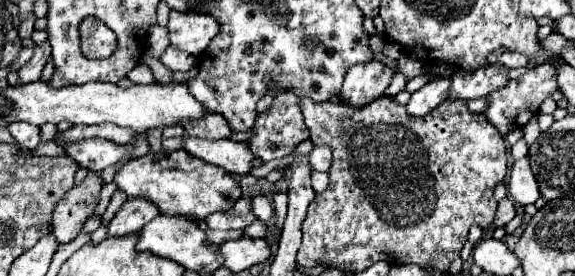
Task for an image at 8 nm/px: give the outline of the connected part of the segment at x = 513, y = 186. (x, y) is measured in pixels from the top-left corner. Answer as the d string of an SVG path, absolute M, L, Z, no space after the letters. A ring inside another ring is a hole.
M528 157L514 161L512 171L510 171L510 181L508 181L508 195L520 205L530 205L530 203L538 201L540 189L530 171Z

